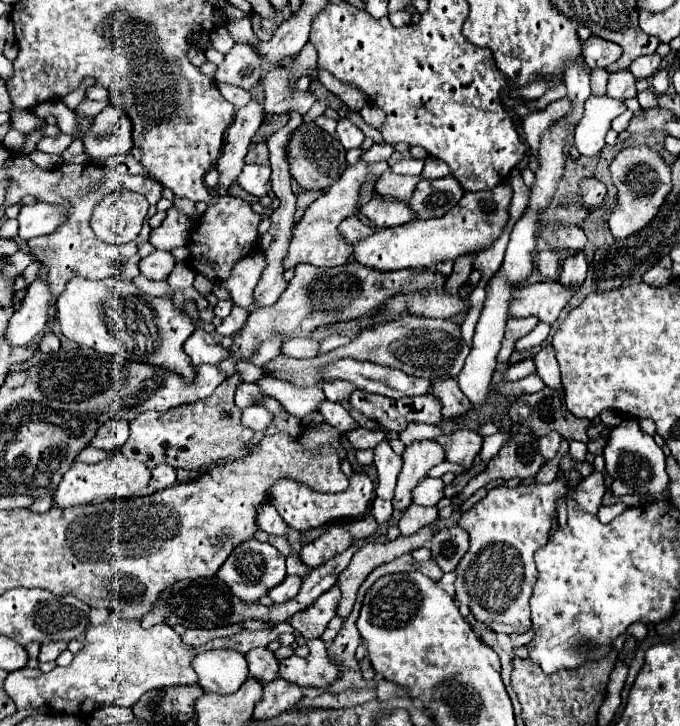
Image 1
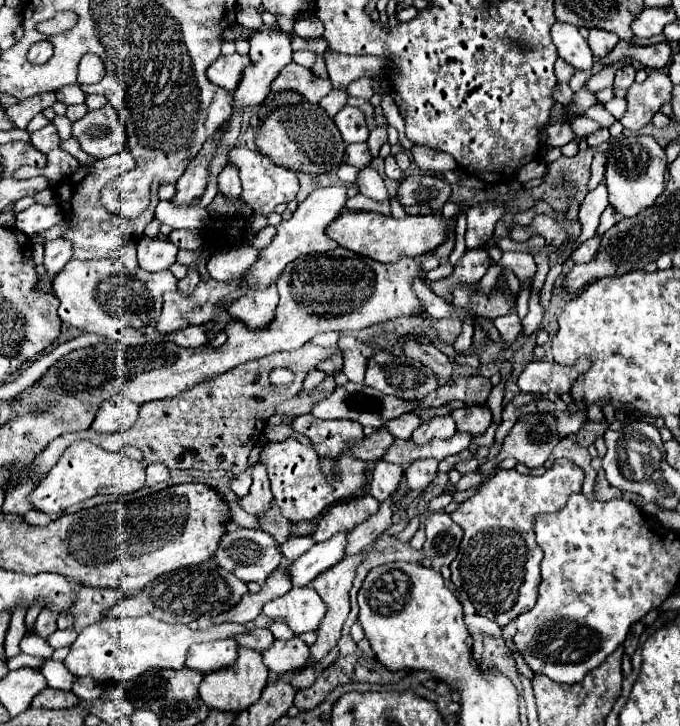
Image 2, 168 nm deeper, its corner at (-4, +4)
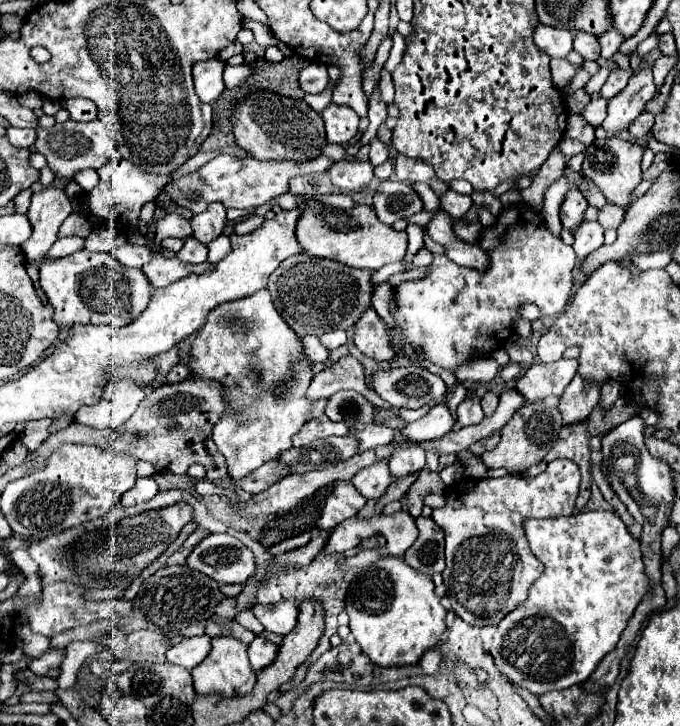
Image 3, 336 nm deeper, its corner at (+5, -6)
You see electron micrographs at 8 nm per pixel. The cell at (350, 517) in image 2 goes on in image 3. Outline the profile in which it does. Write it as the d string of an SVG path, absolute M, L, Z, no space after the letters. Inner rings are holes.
M335 481L335 487L325 501L317 527L327 529L327 531L333 529L343 519L357 515L365 501L367 499L363 499L363 495L359 495L359 491L355 491L351 481Z

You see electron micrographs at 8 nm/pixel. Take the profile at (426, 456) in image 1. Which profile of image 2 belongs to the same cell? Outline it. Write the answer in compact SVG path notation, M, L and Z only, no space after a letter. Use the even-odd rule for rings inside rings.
M450 415L446 417L434 417L432 421L420 425L414 433L412 433L412 441L416 441L416 445L426 445L432 439L448 439L456 433L456 425L452 421Z

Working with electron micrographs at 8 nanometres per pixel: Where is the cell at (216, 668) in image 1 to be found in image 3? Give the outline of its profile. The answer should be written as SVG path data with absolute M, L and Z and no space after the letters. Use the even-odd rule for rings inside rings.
M209 635L185 637L167 649L167 661L191 671L207 657L209 651L211 651L211 637Z

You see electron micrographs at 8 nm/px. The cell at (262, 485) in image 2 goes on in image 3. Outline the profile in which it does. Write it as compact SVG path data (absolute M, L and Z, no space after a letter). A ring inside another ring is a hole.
M267 289L257 291L247 299L225 303L225 307L215 307L215 311L207 315L207 323L199 327L199 333L191 343L189 371L195 377L219 381L227 407L235 407L225 413L213 427L213 441L227 459L229 475L233 479L249 475L253 469L275 459L283 449L293 447L291 437L301 431L315 405L313 399L307 399L307 387L315 375L311 371L311 361L307 355L303 355L303 343L299 335L287 327L285 319L275 309Z

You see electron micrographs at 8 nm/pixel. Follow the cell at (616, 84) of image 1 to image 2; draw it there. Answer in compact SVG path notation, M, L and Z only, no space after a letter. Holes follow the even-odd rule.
M624 65L616 71L616 77L614 77L614 87L624 87L628 89L632 83L634 83L634 77L636 77L636 69L632 65Z

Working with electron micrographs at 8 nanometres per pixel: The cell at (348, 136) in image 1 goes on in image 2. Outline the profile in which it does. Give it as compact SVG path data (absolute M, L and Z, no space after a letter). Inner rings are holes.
M344 105L344 109L334 117L334 121L346 143L360 143L368 139L368 127L362 109Z

